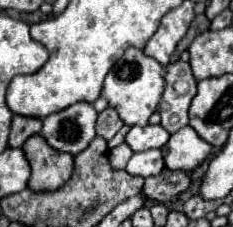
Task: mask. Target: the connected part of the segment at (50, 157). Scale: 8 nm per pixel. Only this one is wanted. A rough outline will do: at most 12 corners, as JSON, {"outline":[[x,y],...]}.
{"outline":[[41,135],[23,143],[29,189],[59,189],[73,173],[73,155]]}

